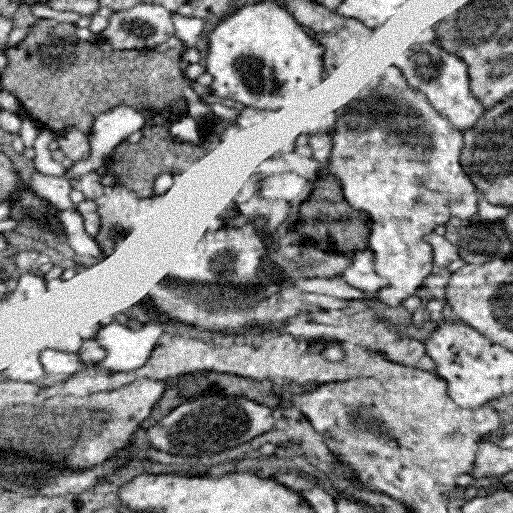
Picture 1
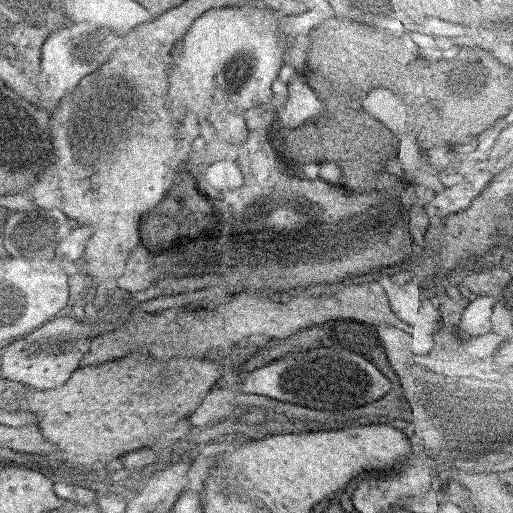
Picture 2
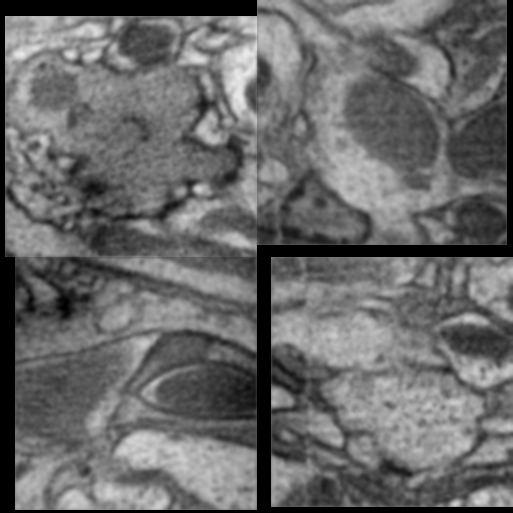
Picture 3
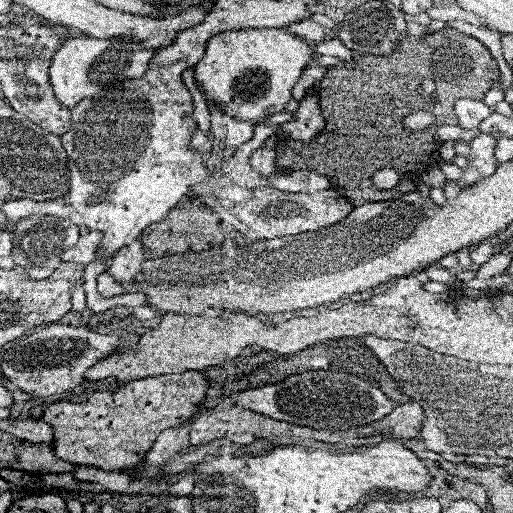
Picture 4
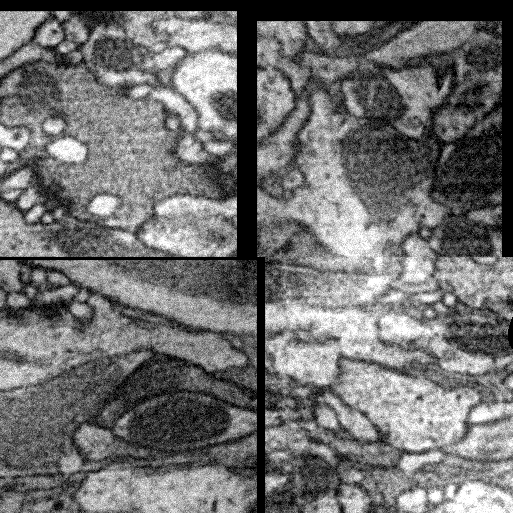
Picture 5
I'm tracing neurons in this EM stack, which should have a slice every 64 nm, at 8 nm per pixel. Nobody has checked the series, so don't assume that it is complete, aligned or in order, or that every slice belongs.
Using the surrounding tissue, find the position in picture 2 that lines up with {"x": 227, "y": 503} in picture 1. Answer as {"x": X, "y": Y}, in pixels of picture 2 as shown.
{"x": 299, "y": 462}

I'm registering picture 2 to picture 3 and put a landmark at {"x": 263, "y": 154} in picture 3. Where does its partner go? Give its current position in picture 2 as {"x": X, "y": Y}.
{"x": 234, "y": 157}

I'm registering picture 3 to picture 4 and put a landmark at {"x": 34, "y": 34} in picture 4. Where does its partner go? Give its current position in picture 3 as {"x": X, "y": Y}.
{"x": 463, "y": 30}

